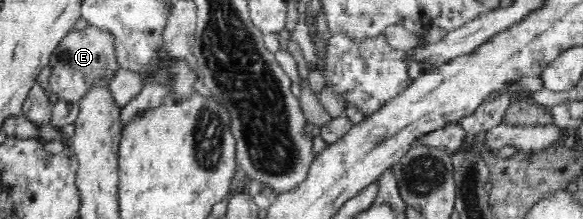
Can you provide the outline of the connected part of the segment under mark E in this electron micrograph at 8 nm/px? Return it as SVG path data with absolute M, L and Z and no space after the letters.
M91 25L82 30L71 30L53 51L48 63L51 68L49 91L58 100L78 102L90 83L99 75L105 75L109 79L115 75L118 65L114 57L113 40L105 31Z

